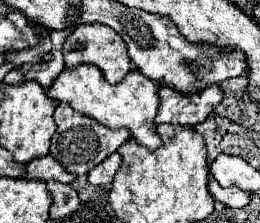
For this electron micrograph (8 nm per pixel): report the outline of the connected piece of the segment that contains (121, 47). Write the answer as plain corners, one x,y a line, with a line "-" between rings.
89,23
89,25
77,25
73,29
73,33
65,39
63,45
63,57
65,57
65,67
73,69
79,65
95,65
103,71
105,79
109,83
121,83
125,79
125,75
131,71
131,61
127,55
127,47
125,41
121,39
119,33
115,33
111,27
107,25
99,25
99,23

